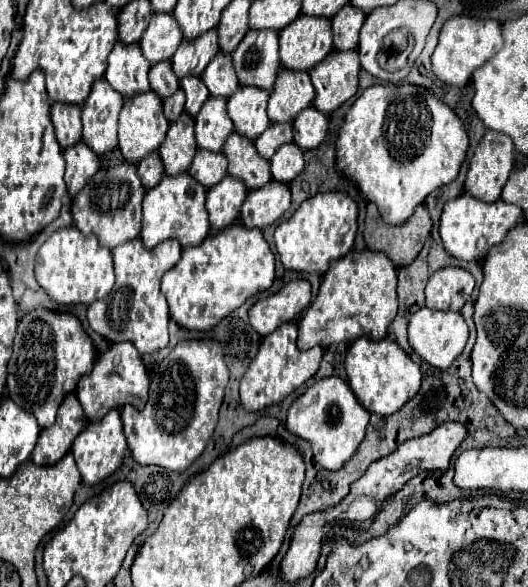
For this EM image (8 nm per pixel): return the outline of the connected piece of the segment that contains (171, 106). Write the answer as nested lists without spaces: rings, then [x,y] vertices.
[[[180,90],[168,100],[164,100],[164,116],[168,118],[168,122],[174,122],[182,112],[184,112],[184,92]]]

